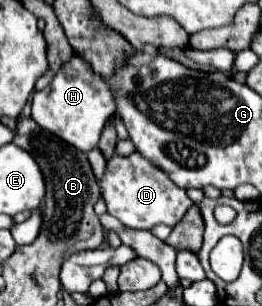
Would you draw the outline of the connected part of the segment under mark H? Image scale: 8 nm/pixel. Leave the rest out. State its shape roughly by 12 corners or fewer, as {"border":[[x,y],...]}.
{"border":[[74,56],[32,96],[32,120],[88,152],[116,96]]}

